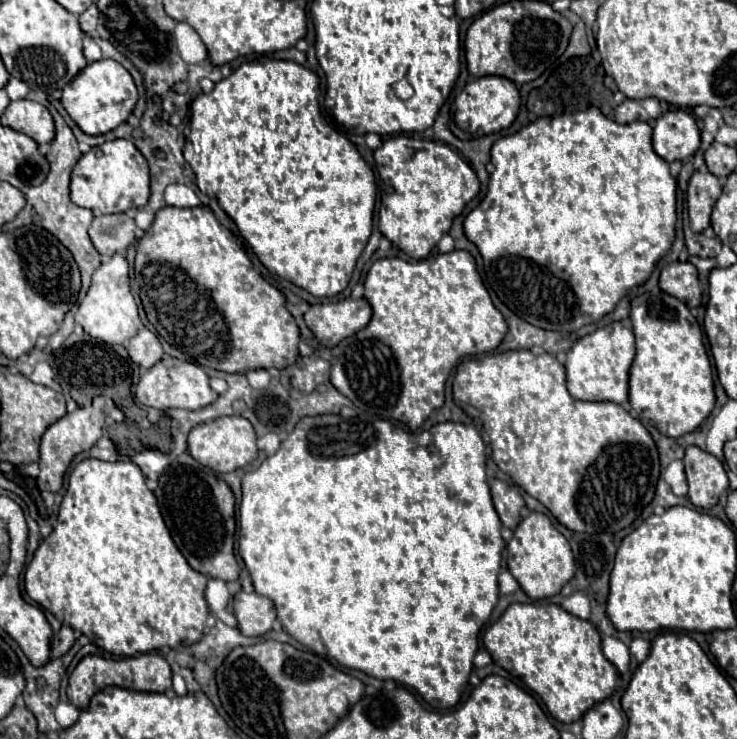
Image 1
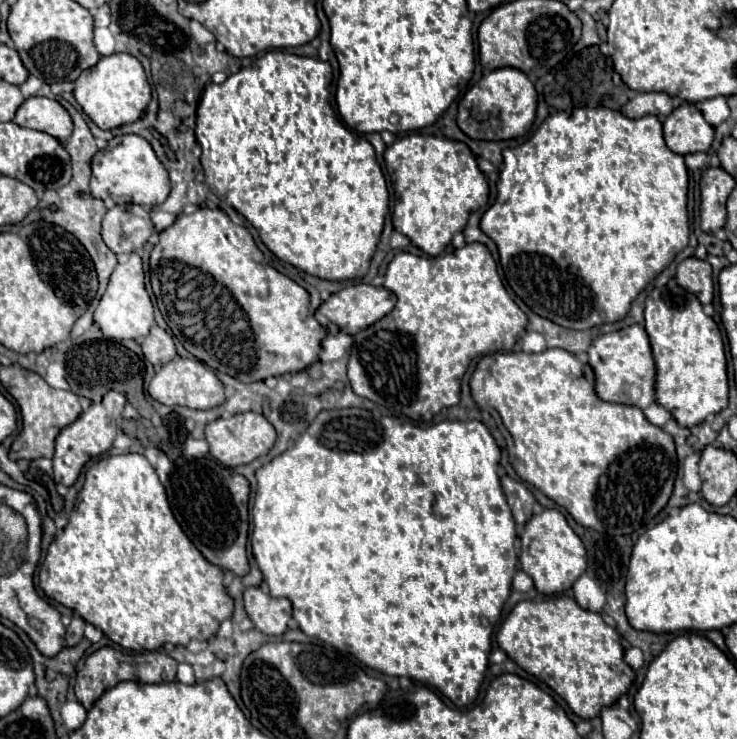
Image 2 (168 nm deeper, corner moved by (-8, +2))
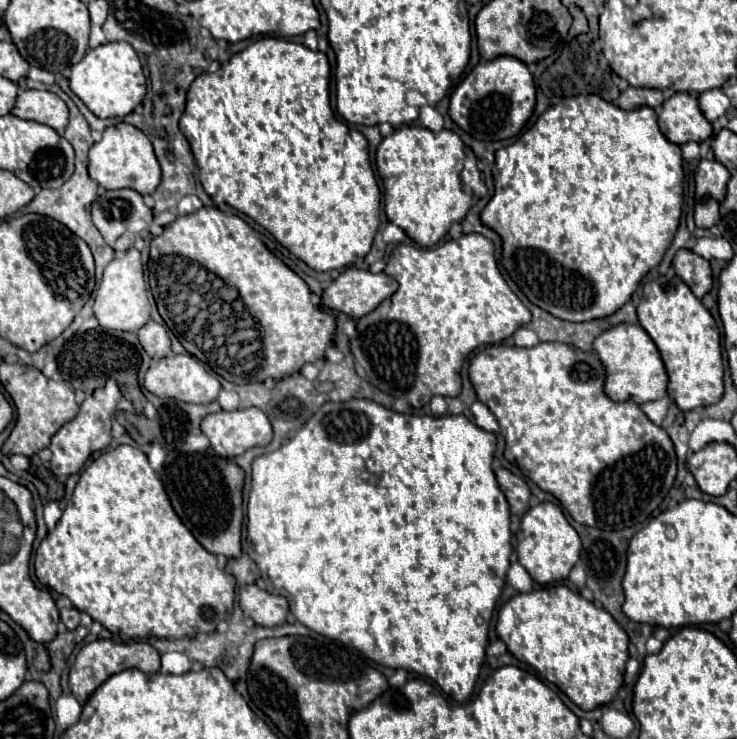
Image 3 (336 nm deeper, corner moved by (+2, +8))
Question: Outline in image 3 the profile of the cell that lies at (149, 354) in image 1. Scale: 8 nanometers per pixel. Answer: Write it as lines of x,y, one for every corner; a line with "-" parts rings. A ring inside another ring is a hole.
148,321
140,331
138,331
140,345
152,359
162,359
170,353
170,339
168,333
162,325
156,321

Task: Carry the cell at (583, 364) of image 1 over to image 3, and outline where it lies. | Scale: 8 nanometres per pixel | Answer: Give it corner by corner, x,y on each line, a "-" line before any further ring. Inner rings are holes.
620,323
612,329
604,331
594,341
594,353
602,361
606,369
606,383
604,393
612,401
632,401
632,403
648,403
666,397
666,371
660,359
660,353
654,341
638,323

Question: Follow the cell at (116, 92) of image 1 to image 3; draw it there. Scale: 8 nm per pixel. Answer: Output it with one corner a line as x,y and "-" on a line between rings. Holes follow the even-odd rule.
124,41
104,43
96,49
88,49
84,59
72,67
68,81
70,89
100,119
128,115
136,105
142,103
146,95
146,77
142,73
140,59
136,51

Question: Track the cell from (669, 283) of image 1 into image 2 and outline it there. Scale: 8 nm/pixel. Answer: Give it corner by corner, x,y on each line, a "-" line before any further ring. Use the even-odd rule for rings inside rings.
688,257
678,265
676,273
678,285
686,287
690,293
698,295
700,303
706,305
714,297
714,283
712,283
712,267
708,261

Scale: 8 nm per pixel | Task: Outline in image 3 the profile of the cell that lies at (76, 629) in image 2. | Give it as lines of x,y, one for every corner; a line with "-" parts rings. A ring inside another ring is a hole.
74,607
70,609
60,609
60,619
66,625
66,629
76,629
80,625
80,611
76,611

